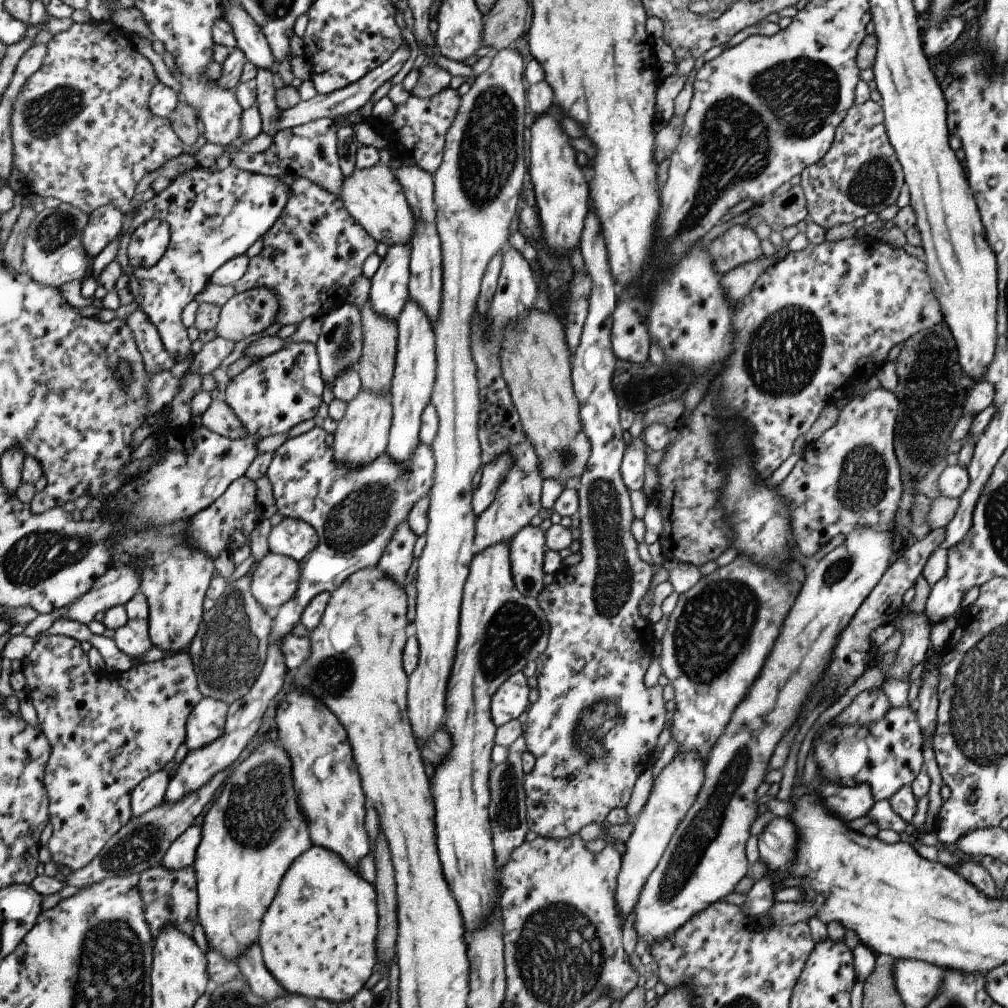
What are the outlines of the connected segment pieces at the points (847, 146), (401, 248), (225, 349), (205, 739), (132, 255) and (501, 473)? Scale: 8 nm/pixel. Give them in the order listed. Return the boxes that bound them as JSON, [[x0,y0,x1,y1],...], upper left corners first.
[[800,99,904,230],[370,244,410,321],[185,337,235,376],[185,697,228,750],[126,219,169,268],[471,451,514,516]]

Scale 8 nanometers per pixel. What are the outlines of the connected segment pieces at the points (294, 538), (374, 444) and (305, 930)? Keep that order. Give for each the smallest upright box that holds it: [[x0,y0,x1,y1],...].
[[267,517,317,562],[332,389,391,468],[256,845,377,1003]]

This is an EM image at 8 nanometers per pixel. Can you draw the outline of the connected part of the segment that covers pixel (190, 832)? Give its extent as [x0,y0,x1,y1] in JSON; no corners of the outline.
[162,824,201,870]

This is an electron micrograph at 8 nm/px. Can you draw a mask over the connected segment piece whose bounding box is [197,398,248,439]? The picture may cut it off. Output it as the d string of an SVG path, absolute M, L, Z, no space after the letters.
M217 398L211 399L197 421L206 429L228 439L240 439L248 434L229 405L224 400Z

